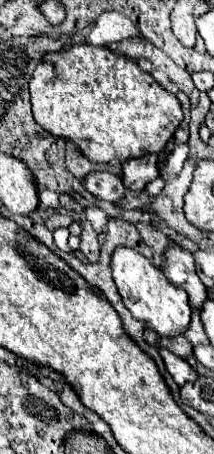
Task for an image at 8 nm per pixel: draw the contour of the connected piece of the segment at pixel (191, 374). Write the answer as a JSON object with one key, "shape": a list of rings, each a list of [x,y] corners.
{"shape":[[[159,349],[159,353],[161,353],[161,357],[163,357],[163,363],[165,363],[167,371],[171,373],[173,381],[175,381],[179,387],[181,387],[183,383],[187,383],[187,381],[195,381],[195,379],[197,379],[197,371],[195,371],[185,359],[173,355],[173,353],[167,351],[167,349]]]}

